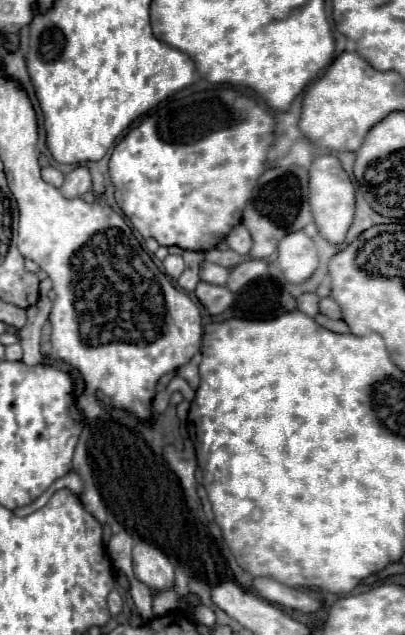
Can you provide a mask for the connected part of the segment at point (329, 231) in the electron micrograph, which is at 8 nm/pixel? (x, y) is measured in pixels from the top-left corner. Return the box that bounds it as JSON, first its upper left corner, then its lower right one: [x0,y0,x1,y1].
[308,153,356,245]

